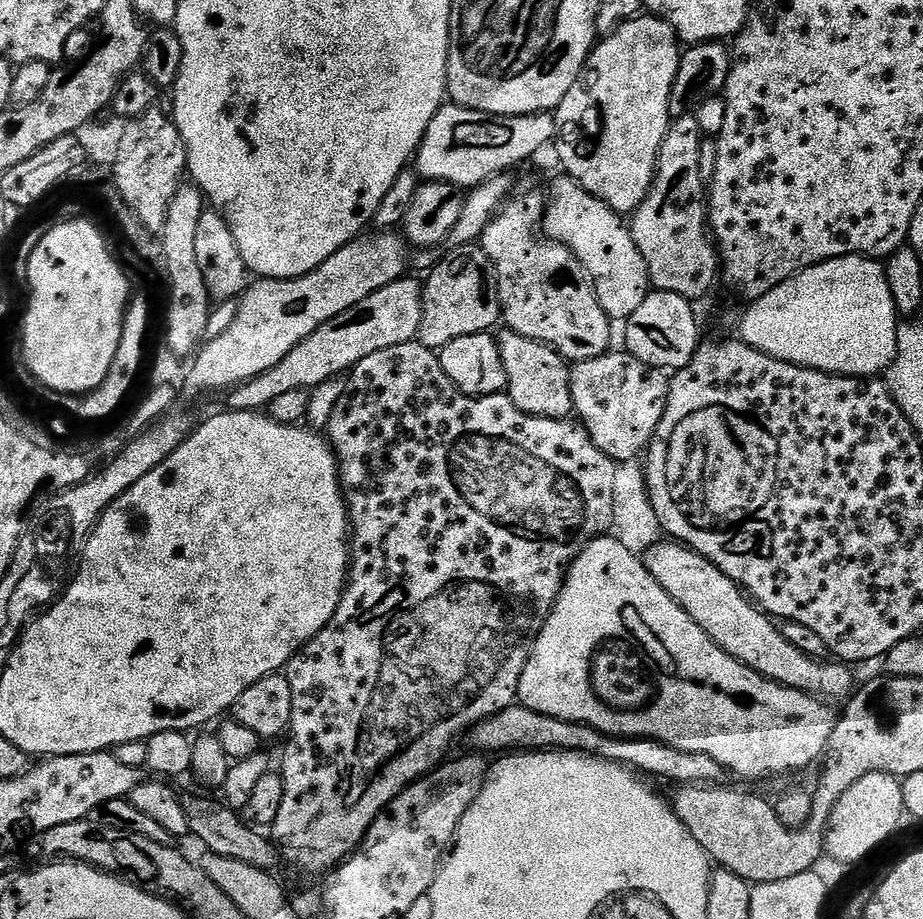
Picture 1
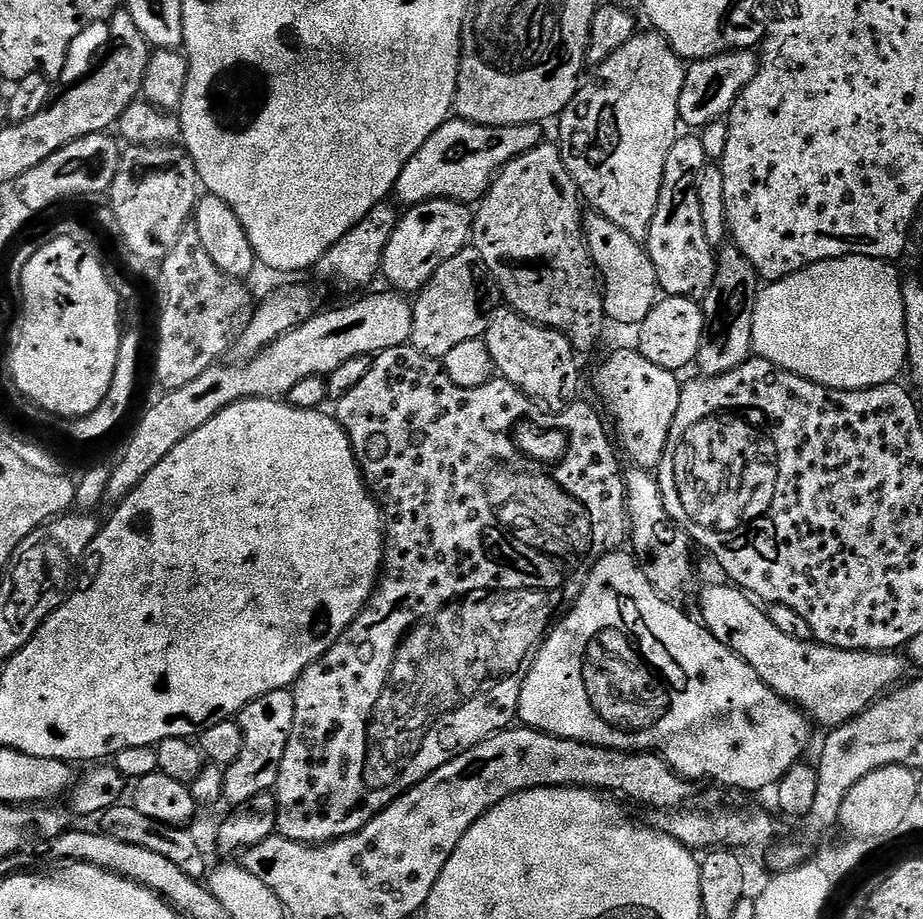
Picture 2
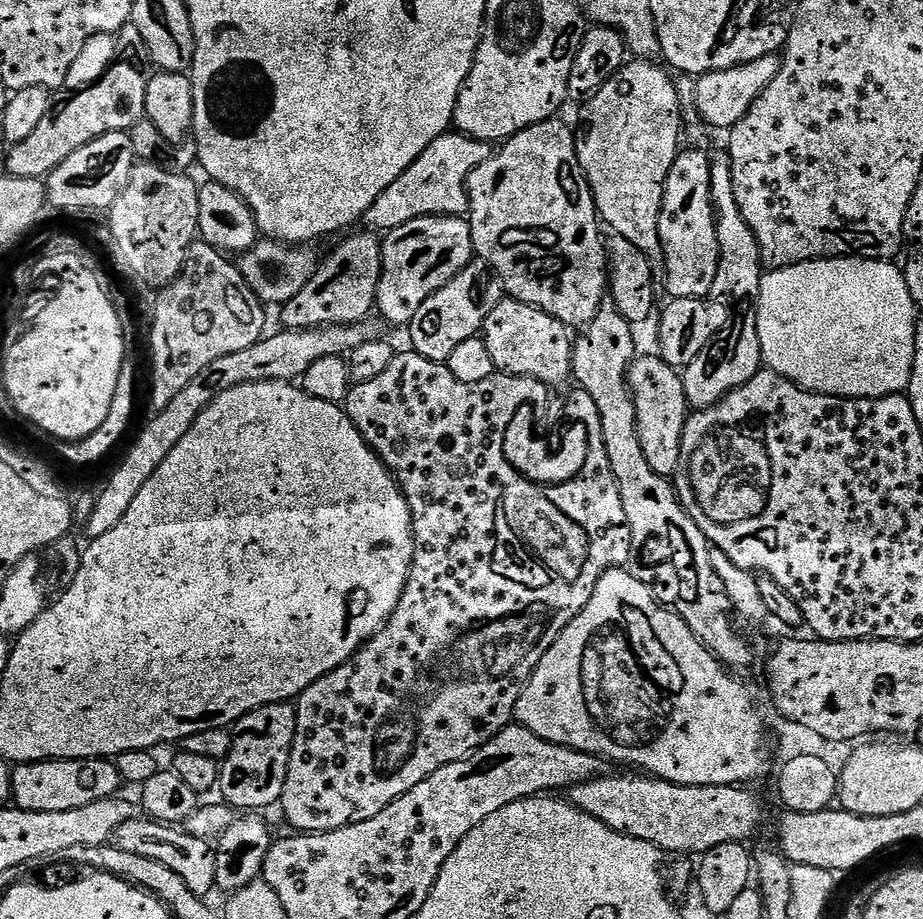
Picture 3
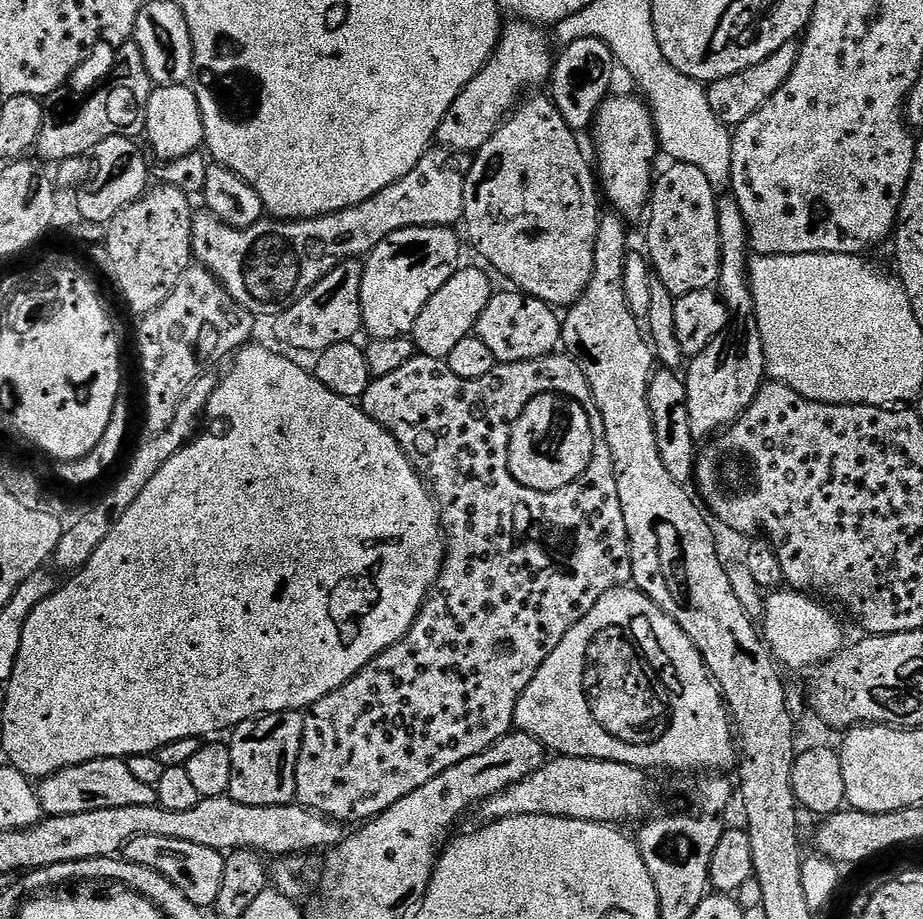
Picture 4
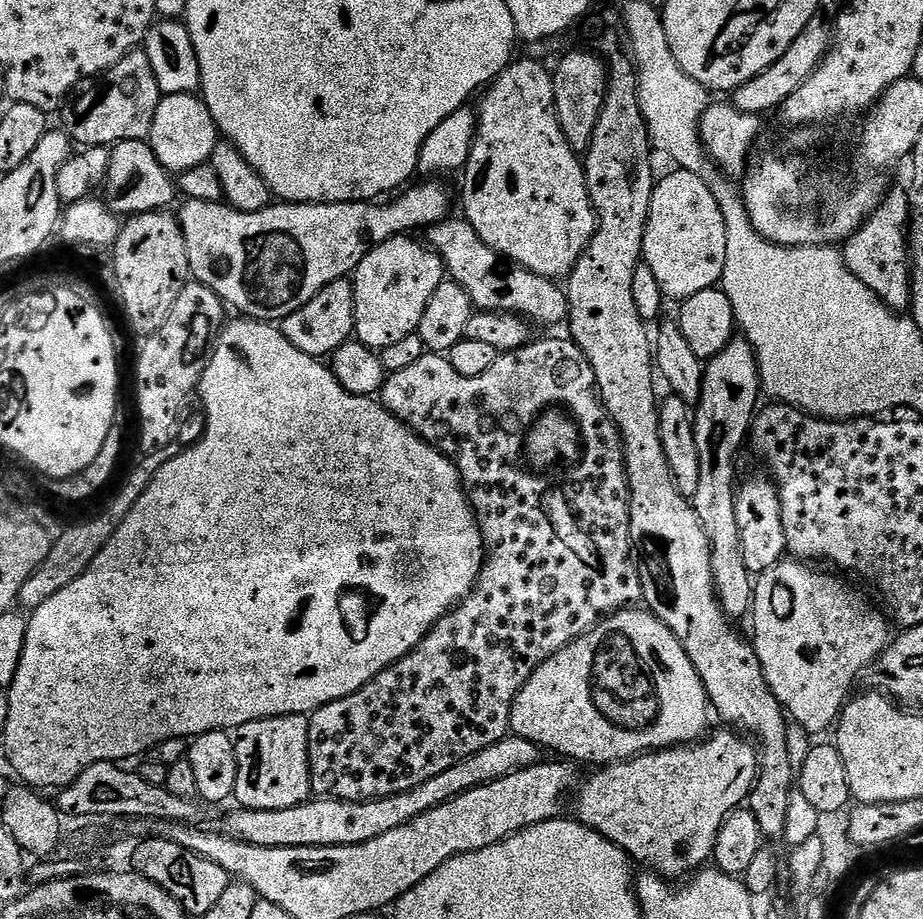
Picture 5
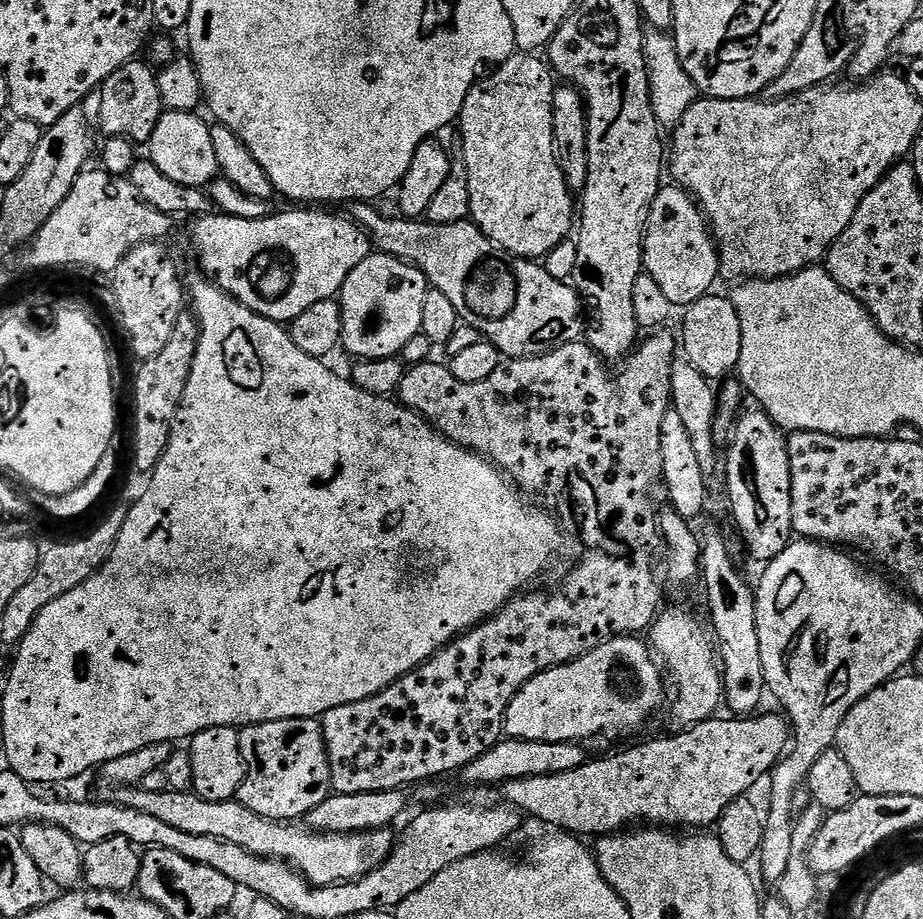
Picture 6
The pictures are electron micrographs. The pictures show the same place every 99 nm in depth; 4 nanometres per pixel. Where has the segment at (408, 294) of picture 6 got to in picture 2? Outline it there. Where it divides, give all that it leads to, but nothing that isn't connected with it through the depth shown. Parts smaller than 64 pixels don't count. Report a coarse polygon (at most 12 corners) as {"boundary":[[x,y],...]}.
{"boundary":[[423,200],[401,215],[383,279],[419,294],[469,247],[473,209]]}

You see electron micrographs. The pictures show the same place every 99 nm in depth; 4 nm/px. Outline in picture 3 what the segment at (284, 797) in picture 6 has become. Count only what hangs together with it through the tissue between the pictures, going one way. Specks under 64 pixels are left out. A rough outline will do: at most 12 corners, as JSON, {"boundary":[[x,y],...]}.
{"boundary":[[292,702],[237,720],[218,792],[236,810],[279,805]]}

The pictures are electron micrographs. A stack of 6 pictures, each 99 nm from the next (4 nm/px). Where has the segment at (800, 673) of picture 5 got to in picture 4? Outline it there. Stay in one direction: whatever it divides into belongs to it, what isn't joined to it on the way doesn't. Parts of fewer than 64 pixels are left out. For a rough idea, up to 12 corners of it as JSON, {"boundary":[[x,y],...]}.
{"boundary":[[773,591],[762,635],[783,666],[819,667],[845,647],[825,603]]}

